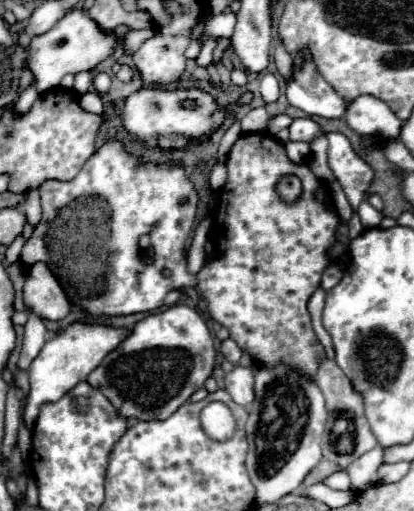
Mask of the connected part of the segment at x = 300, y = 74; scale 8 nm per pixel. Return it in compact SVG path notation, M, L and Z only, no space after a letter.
M303 52L303 58L303 64L293 66L295 74L287 82L287 100L309 116L331 120L343 118L347 112L347 102L321 78L321 74L317 74L309 52Z

